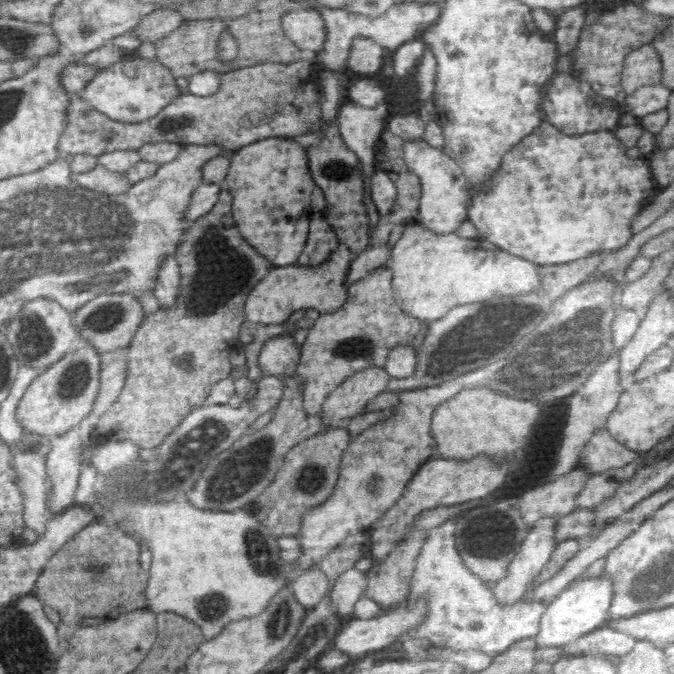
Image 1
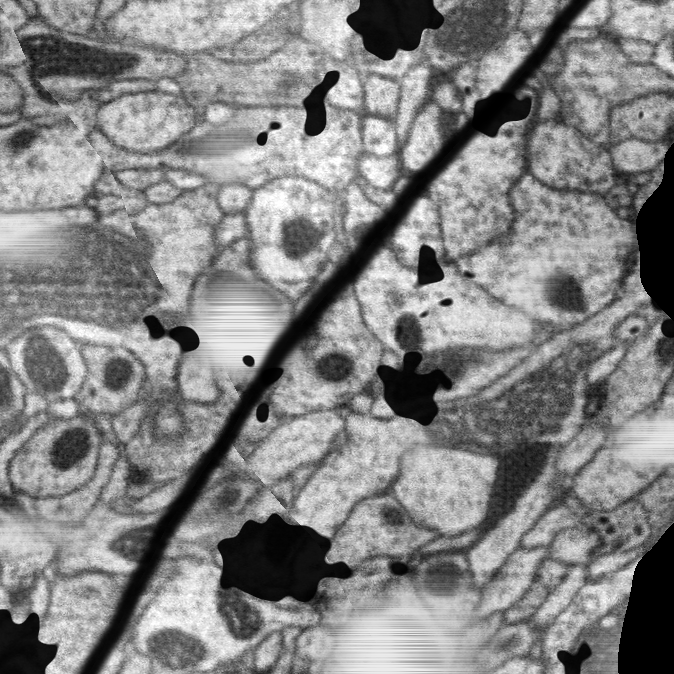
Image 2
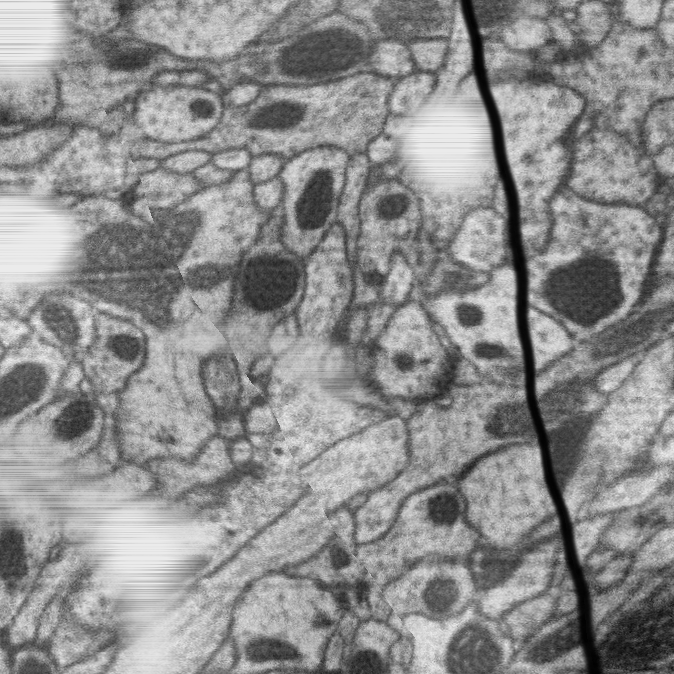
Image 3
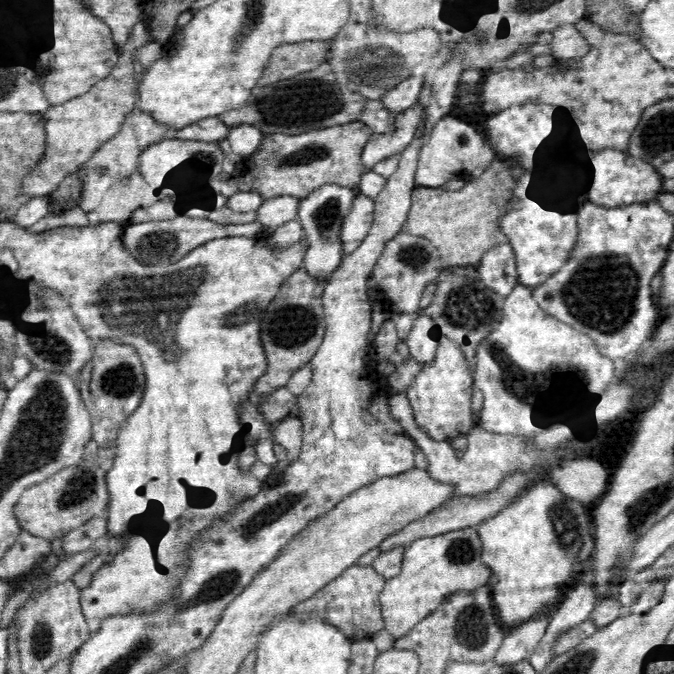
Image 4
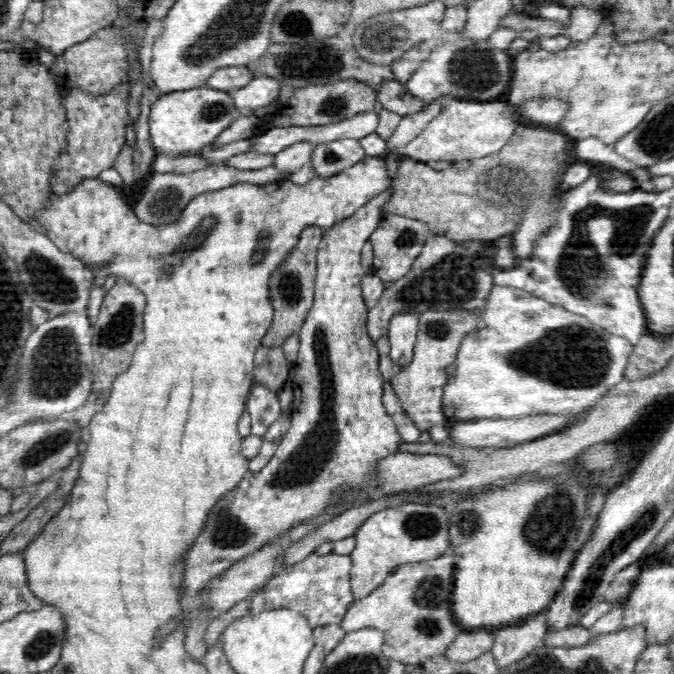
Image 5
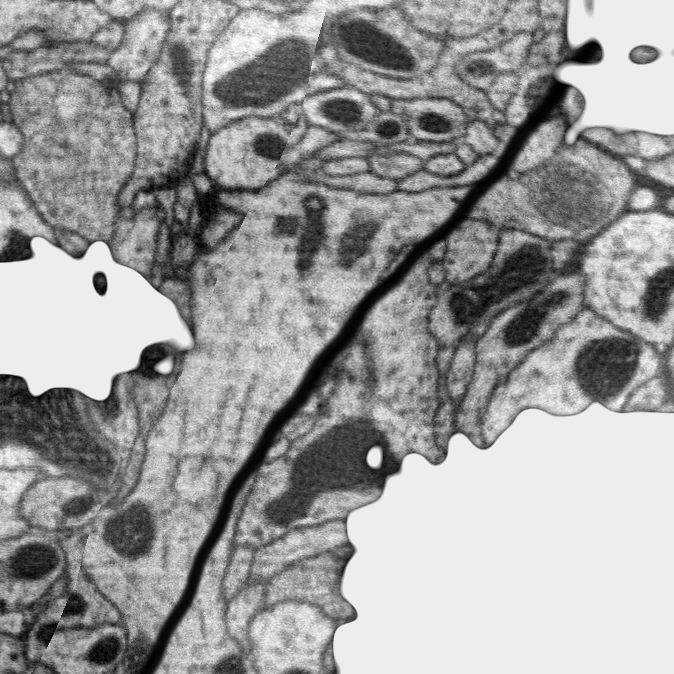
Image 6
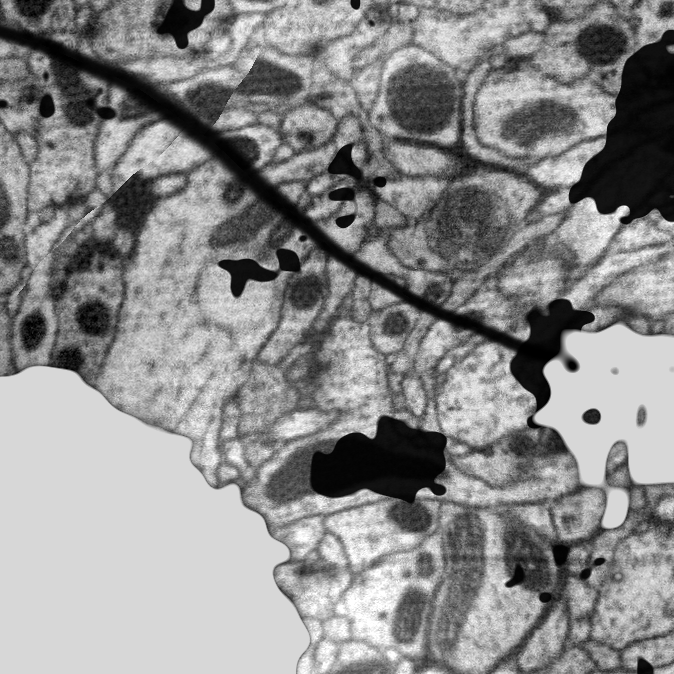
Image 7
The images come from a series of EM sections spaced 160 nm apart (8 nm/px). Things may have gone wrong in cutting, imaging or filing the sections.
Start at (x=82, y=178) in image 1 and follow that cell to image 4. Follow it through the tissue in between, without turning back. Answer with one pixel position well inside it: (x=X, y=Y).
(x=154, y=243)

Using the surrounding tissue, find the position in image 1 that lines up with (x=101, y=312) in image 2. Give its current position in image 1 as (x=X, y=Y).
(x=88, y=267)

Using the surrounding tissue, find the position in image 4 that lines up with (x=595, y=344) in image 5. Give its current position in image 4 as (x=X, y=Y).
(x=586, y=367)

